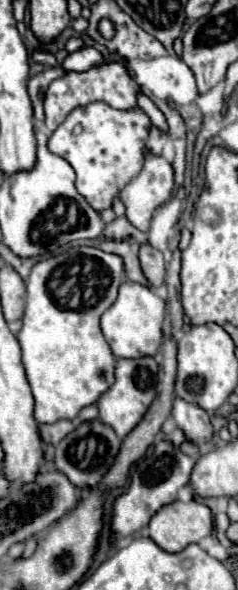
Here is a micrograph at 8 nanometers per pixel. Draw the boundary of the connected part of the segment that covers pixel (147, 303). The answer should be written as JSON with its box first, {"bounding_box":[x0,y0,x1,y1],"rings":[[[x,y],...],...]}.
{"bounding_box":[101,281,165,359],"rings":[[[125,281],[119,287],[117,301],[101,317],[101,331],[115,357],[137,359],[141,355],[155,355],[163,339],[161,331],[163,319],[165,319],[165,301],[159,299],[149,287]]]}

